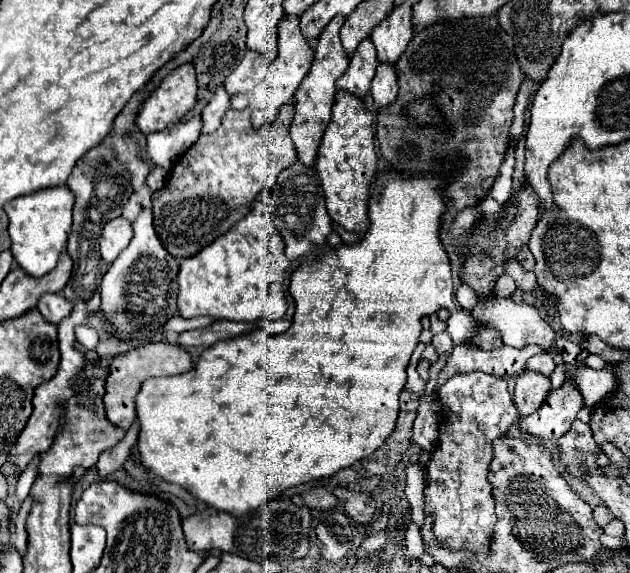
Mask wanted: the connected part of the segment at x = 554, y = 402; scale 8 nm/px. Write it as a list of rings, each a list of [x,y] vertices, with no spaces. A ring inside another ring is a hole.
[[[566,380],[562,388],[548,394],[534,414],[520,418],[520,430],[542,440],[556,440],[570,430],[582,404],[580,392]]]

